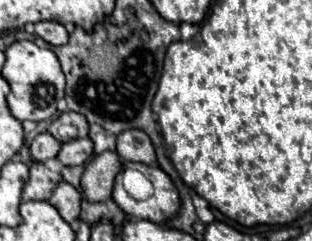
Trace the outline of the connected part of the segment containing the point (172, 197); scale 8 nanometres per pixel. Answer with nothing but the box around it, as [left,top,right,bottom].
[113,162,181,224]

